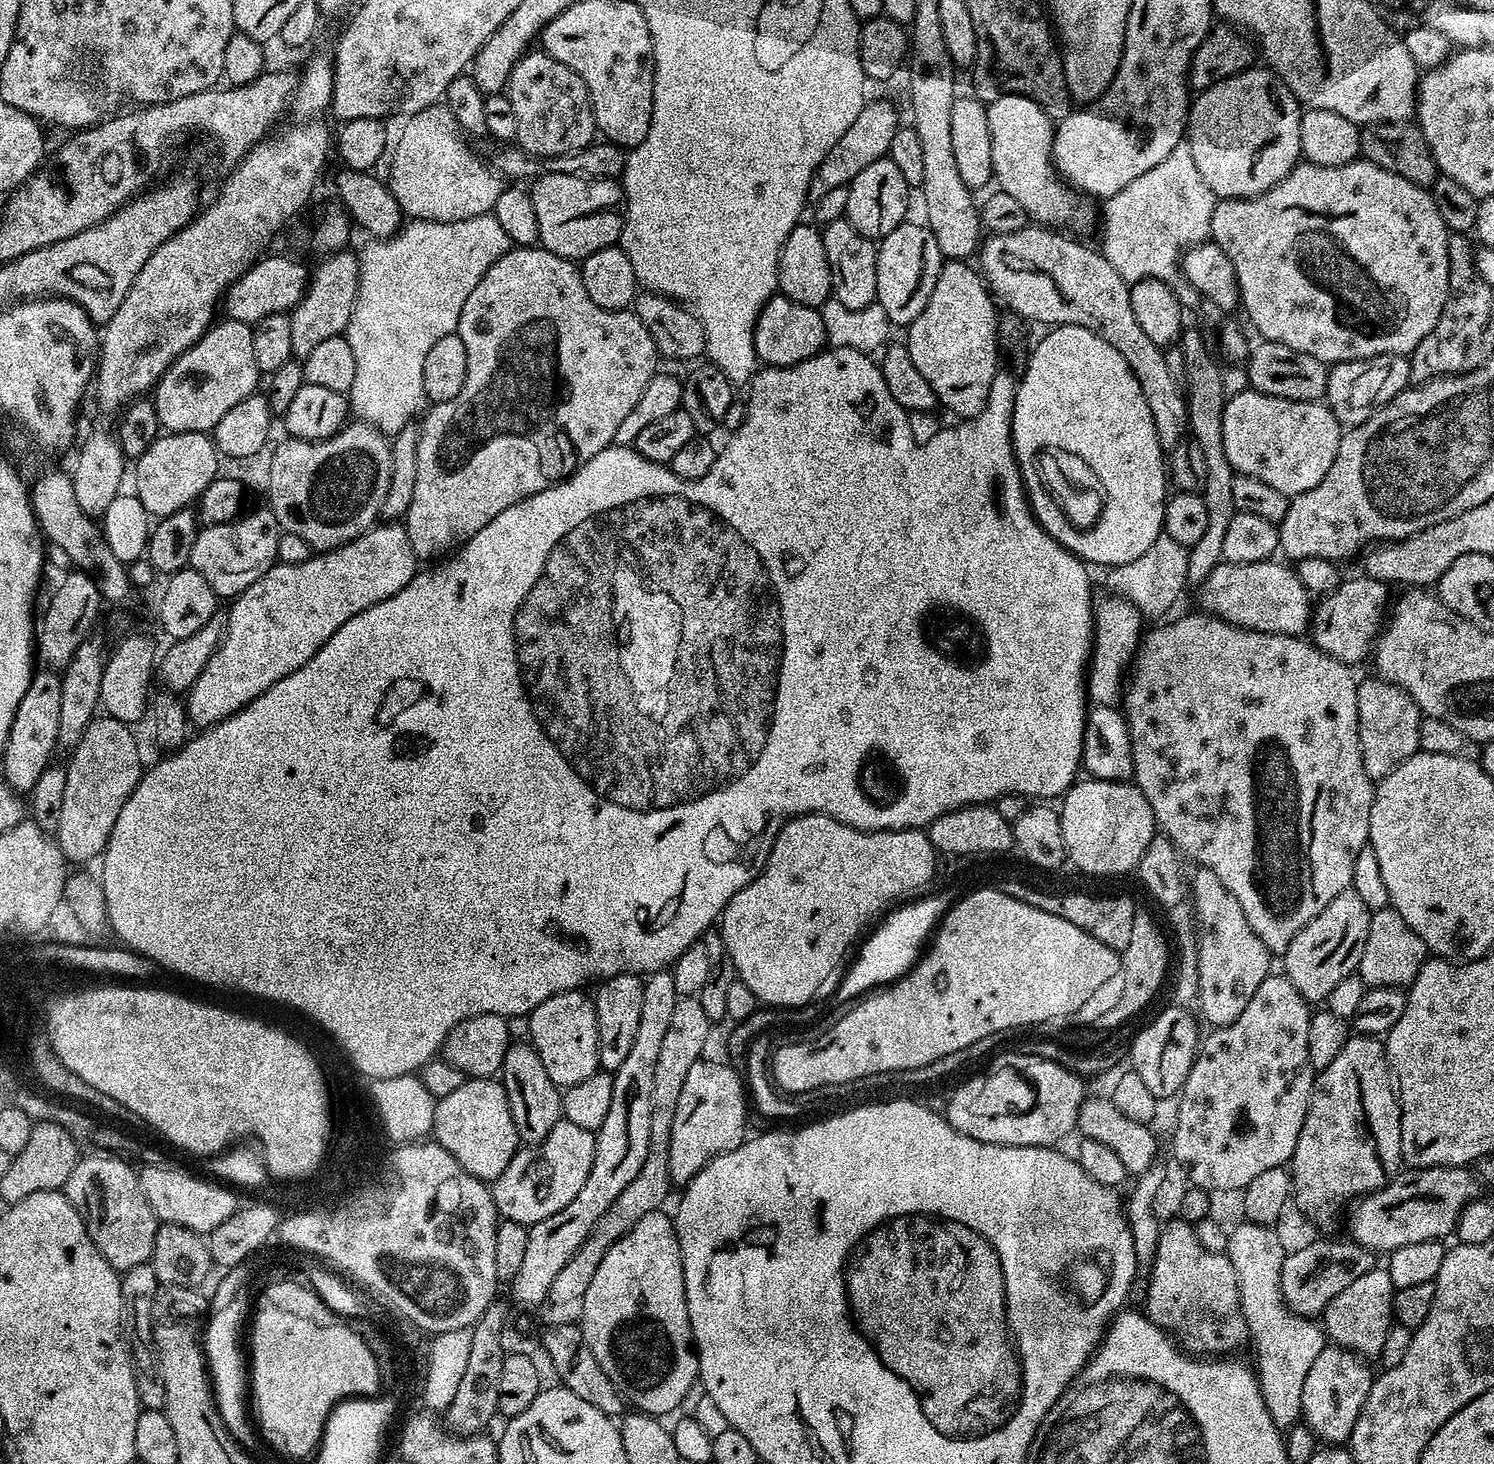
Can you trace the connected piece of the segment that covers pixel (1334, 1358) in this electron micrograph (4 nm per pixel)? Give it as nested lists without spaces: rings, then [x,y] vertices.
[[[1325,1346],[1322,1354],[1314,1358],[1306,1374],[1306,1382],[1302,1385],[1300,1415],[1317,1441],[1328,1446],[1340,1446],[1351,1441],[1358,1414],[1362,1414],[1362,1406],[1370,1394],[1374,1379],[1374,1372],[1364,1364],[1367,1363],[1356,1353],[1335,1346]]]

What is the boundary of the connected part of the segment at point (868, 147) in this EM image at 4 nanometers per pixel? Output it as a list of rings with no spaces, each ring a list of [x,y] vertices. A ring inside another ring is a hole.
[[[869,99],[864,103],[862,114],[858,114],[858,118],[854,118],[850,130],[846,130],[846,134],[842,134],[842,138],[838,138],[838,142],[834,142],[834,150],[830,150],[830,154],[826,154],[826,158],[818,166],[818,170],[810,182],[808,200],[812,202],[821,200],[828,191],[838,190],[851,184],[854,177],[862,174],[862,170],[866,170],[866,166],[870,166],[870,162],[885,159],[890,150],[890,141],[893,140],[894,134],[901,124],[902,120],[890,101]]]

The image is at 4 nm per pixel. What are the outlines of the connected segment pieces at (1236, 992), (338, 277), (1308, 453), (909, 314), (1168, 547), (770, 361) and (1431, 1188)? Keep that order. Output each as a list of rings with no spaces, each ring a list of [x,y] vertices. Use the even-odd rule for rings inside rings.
[[[1197,867],[1196,873],[1190,876],[1190,904],[1192,900],[1192,908],[1196,911],[1194,915],[1194,932],[1196,935],[1196,969],[1198,970],[1198,1012],[1204,1020],[1213,1029],[1225,1028],[1230,1022],[1234,1022],[1234,1018],[1238,1018],[1238,1014],[1242,1014],[1242,1010],[1246,1010],[1250,998],[1254,998],[1254,994],[1258,994],[1258,986],[1262,986],[1264,979],[1270,975],[1268,968],[1268,959],[1270,953],[1266,945],[1262,942],[1262,938],[1258,938],[1258,934],[1254,934],[1254,930],[1250,926],[1250,922],[1246,922],[1246,914],[1242,914],[1242,906],[1238,906],[1238,900],[1234,898],[1234,894],[1230,894],[1230,890],[1226,890],[1226,886],[1222,886],[1222,882],[1218,879],[1218,874],[1214,874],[1214,870],[1209,868]]]
[[[341,250],[323,257],[316,272],[311,273],[304,296],[290,313],[290,346],[293,357],[303,358],[326,338],[347,333],[350,314],[354,314],[354,302],[358,298],[360,281],[360,257],[355,251]]]
[[[1255,390],[1239,392],[1224,401],[1222,446],[1226,446],[1226,458],[1230,466],[1239,474],[1250,474],[1250,478],[1258,478],[1266,482],[1266,486],[1282,490],[1282,494],[1290,498],[1306,490],[1314,490],[1314,486],[1326,478],[1326,470],[1334,466],[1334,454],[1338,454],[1341,435],[1342,426],[1324,402],[1268,397]]]
[[[923,223],[900,224],[879,241],[876,249],[876,303],[885,310],[892,326],[912,324],[914,318],[918,318],[918,314],[926,310],[926,302],[930,302],[930,294],[934,294],[934,282],[938,282],[938,274],[945,259],[938,246],[938,238],[934,238],[934,234]]]
[[[1161,533],[1141,557],[1130,563],[1115,565],[1109,571],[1111,573],[1106,582],[1113,593],[1123,596],[1135,605],[1143,617],[1156,618],[1166,613],[1179,598],[1183,588],[1187,587],[1188,562],[1188,549],[1181,543],[1174,542],[1169,535]]]
[[[774,294],[764,304],[756,328],[752,332],[756,358],[761,365],[774,368],[789,368],[798,362],[806,362],[825,347],[826,329],[823,318],[817,309],[802,306],[785,296]]]
[[[1467,1167],[1404,1171],[1393,1175],[1384,1187],[1363,1197],[1351,1209],[1351,1239],[1375,1254],[1390,1254],[1402,1246],[1410,1246],[1410,1242],[1443,1241],[1444,1236],[1451,1237],[1464,1207],[1477,1199],[1478,1180]]]

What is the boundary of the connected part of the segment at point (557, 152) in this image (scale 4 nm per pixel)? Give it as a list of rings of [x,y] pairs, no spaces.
[[[543,50],[529,51],[520,57],[512,68],[506,85],[506,94],[511,98],[511,106],[518,119],[517,145],[526,149],[531,156],[540,160],[550,157],[565,156],[569,152],[580,151],[588,147],[596,136],[596,119],[593,117],[592,103],[586,84],[576,71],[565,63],[558,62]]]

